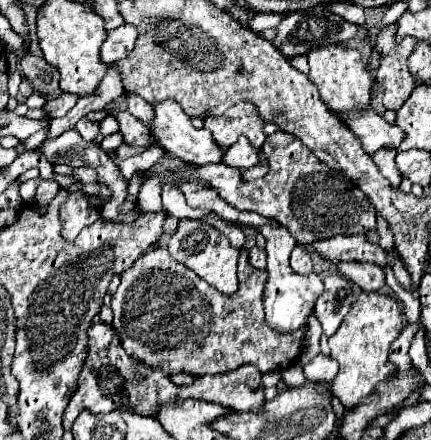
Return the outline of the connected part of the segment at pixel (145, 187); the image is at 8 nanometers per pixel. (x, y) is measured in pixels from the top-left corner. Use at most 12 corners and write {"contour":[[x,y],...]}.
{"contour":[[143,173],[139,189],[142,212],[162,212],[161,179]]}

